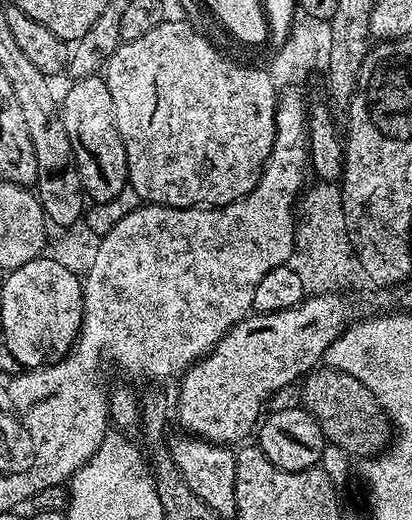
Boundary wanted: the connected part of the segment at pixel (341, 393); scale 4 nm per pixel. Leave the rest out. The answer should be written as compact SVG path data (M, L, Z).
M321 365L304 376L300 388L302 404L313 412L326 444L334 443L339 450L360 457L376 457L388 448L395 431L367 385L334 367Z

